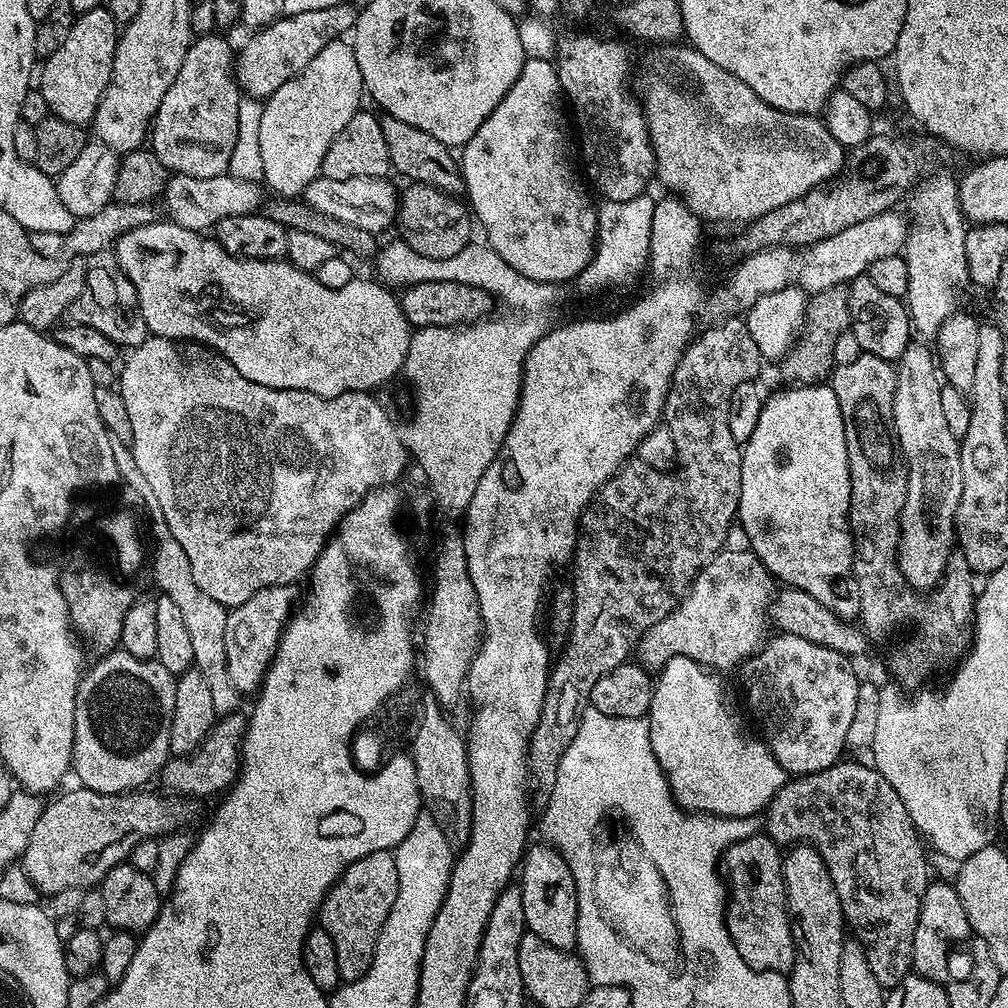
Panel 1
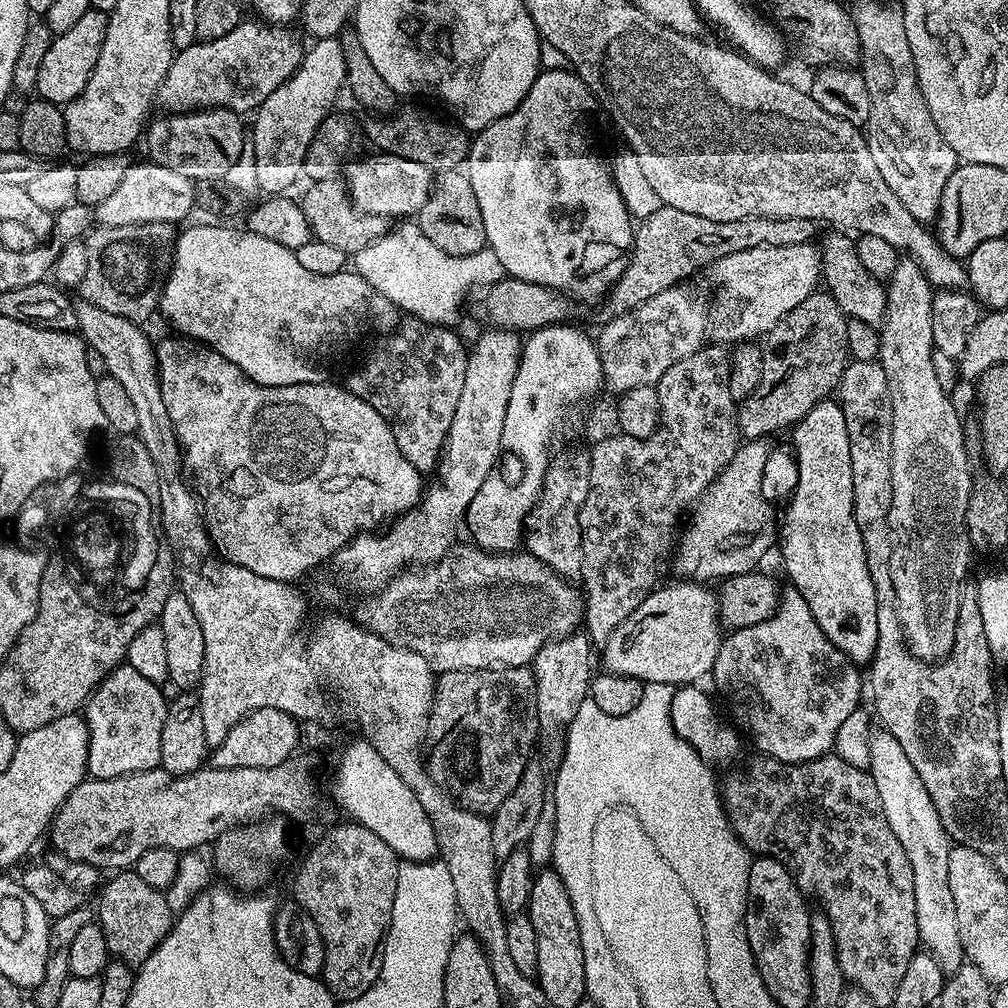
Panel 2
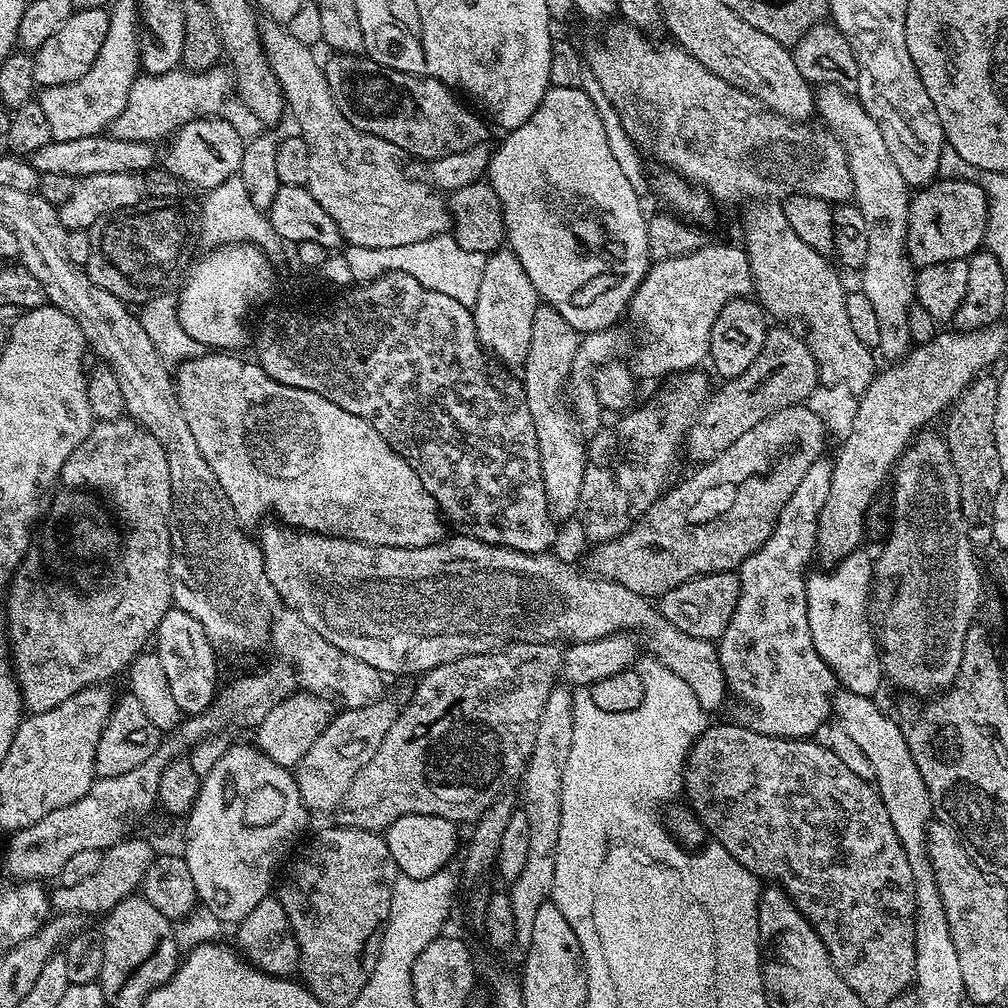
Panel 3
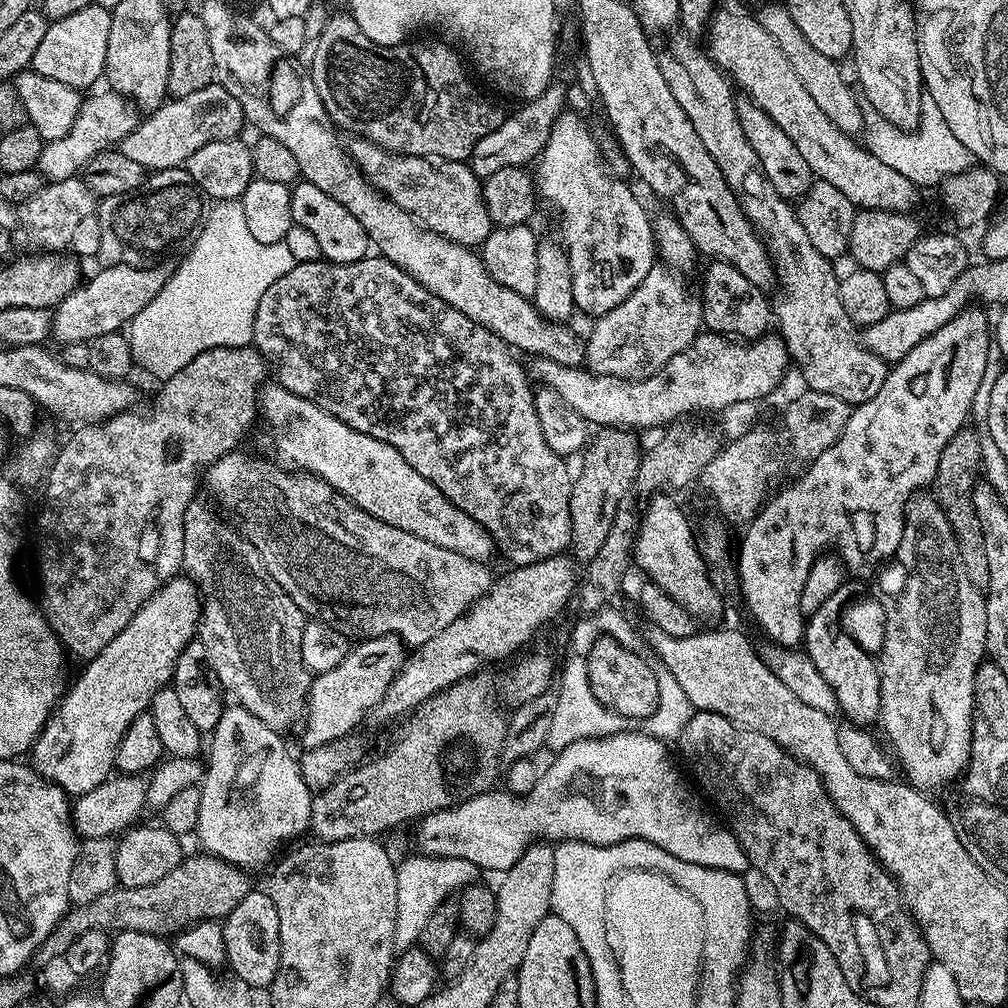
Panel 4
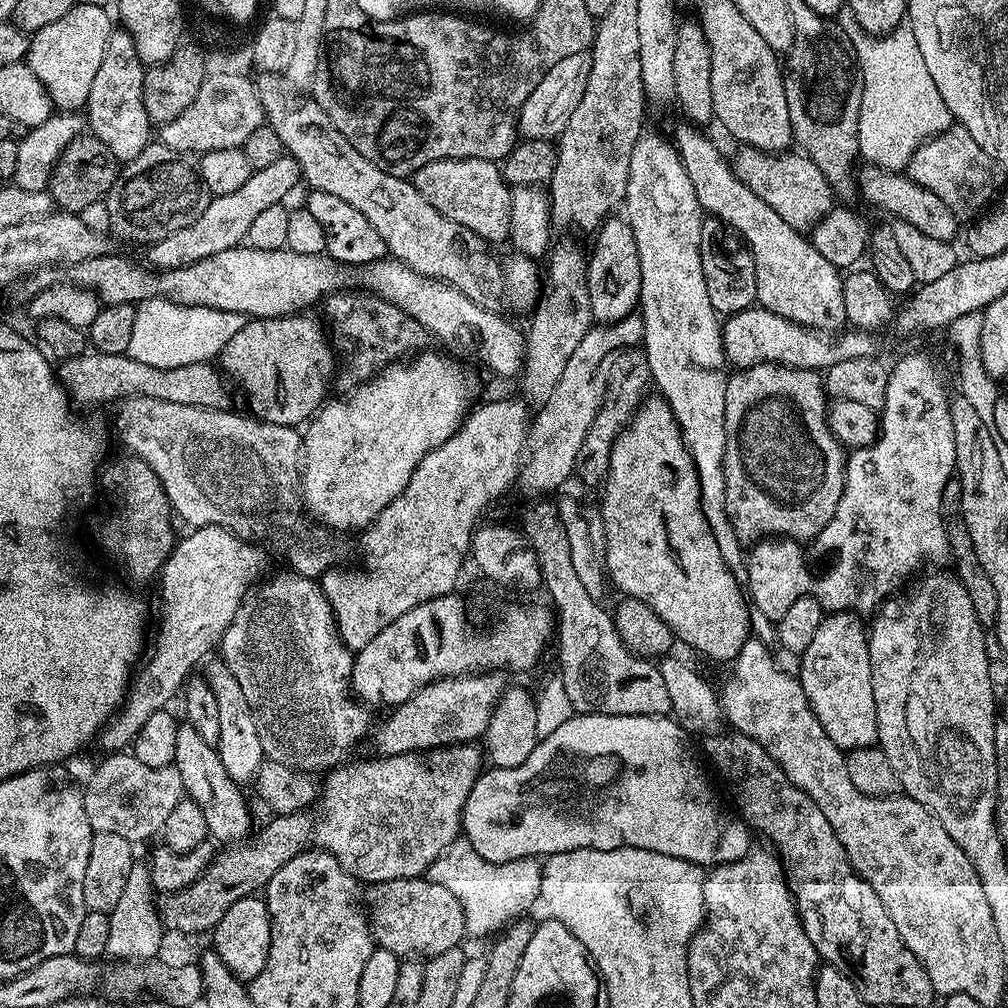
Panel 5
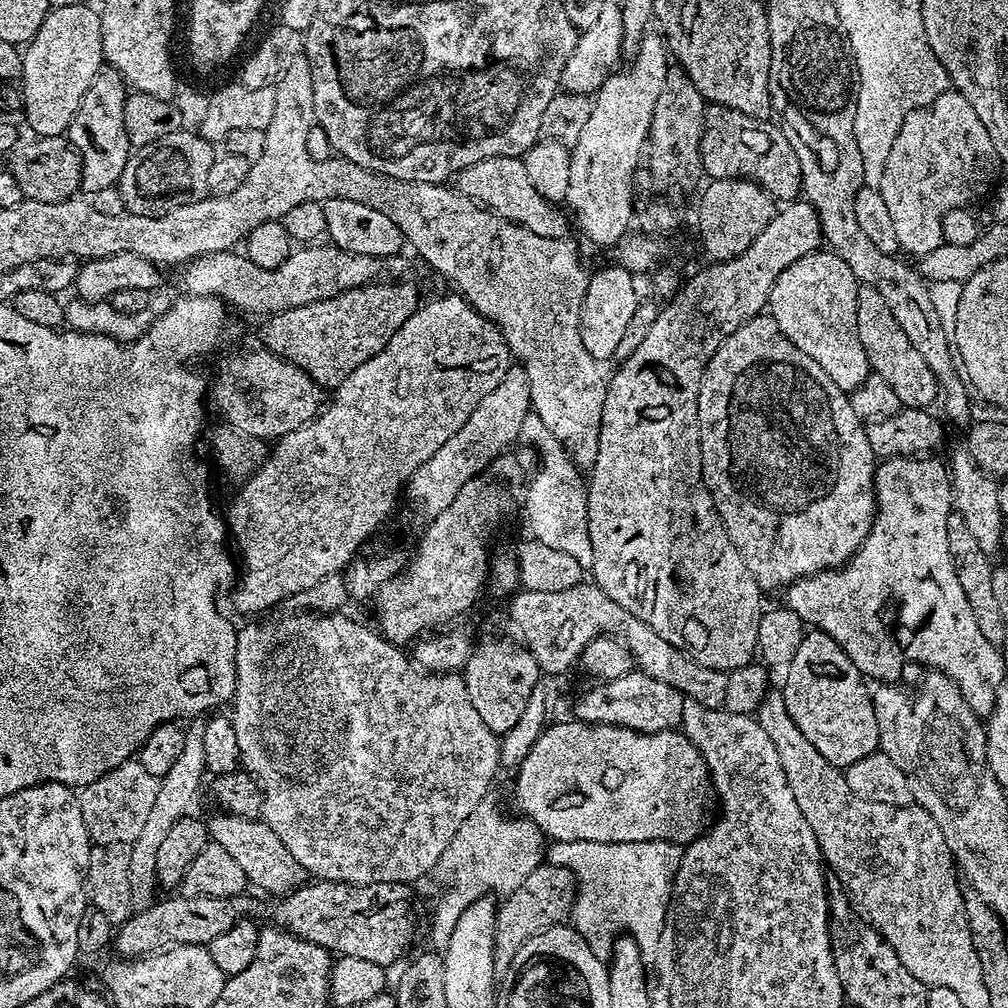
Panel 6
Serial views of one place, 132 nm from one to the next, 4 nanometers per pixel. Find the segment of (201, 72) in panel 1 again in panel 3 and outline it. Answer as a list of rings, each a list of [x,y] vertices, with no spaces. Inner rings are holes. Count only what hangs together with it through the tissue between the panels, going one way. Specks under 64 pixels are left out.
[[[205,118],[202,120],[192,120],[188,124],[183,124],[177,128],[174,135],[167,141],[168,149],[162,152],[162,166],[166,170],[170,170],[170,174],[174,174],[174,178],[178,178],[185,186],[192,184],[196,188],[209,190],[216,188],[237,175],[242,166],[242,156],[245,147],[245,137],[240,137],[240,132],[228,120],[220,120],[224,118]]]

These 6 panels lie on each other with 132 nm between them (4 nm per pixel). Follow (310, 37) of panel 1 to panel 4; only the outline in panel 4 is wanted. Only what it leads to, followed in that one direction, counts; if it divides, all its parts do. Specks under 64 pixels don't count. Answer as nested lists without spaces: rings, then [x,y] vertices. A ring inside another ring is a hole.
[[[103,90],[97,96],[83,101],[78,118],[74,118],[74,126],[66,135],[57,140],[49,140],[40,155],[38,171],[45,181],[71,180],[79,177],[92,159],[100,152],[115,149],[130,130],[138,123],[138,109],[135,104],[124,99],[114,91]]]

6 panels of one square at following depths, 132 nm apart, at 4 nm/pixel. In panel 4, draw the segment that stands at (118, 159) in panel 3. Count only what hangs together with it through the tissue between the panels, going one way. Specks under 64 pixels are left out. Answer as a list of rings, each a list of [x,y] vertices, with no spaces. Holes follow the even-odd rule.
[[[213,82],[202,90],[194,90],[194,94],[165,99],[158,110],[147,113],[136,128],[120,140],[118,150],[126,154],[126,158],[138,162],[138,166],[152,172],[179,168],[187,165],[190,154],[206,146],[206,142],[239,137],[240,127],[245,127],[245,124],[238,98],[234,98],[234,94],[220,83]]]

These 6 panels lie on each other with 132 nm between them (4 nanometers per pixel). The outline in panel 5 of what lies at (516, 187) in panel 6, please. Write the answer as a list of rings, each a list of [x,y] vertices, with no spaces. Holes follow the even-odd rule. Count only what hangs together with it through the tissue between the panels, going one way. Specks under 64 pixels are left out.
[[[466,158],[430,162],[415,172],[414,183],[422,198],[426,198],[439,213],[470,230],[485,243],[508,240],[513,189],[497,161]]]

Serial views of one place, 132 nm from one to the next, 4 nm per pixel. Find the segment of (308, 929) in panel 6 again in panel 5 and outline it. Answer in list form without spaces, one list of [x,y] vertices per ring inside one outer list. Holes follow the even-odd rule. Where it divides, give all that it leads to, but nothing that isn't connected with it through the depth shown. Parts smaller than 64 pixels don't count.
[[[419,876],[371,885],[366,892],[366,915],[373,941],[401,958],[429,958],[459,948],[468,931],[462,902],[446,886]]]

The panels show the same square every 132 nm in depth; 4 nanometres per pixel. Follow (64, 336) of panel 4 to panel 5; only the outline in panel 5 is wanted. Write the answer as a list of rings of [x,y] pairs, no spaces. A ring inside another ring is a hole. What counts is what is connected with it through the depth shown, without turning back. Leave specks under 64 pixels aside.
[[[283,154],[266,168],[254,170],[241,189],[234,190],[231,194],[211,197],[206,210],[202,210],[202,214],[198,214],[198,218],[195,222],[190,222],[190,226],[182,226],[182,230],[174,230],[174,234],[166,234],[166,238],[147,245],[147,267],[161,272],[178,270],[202,258],[222,254],[222,250],[243,245],[254,218],[267,207],[285,201],[284,198],[297,185],[301,185],[302,179],[300,164],[287,154]]]

